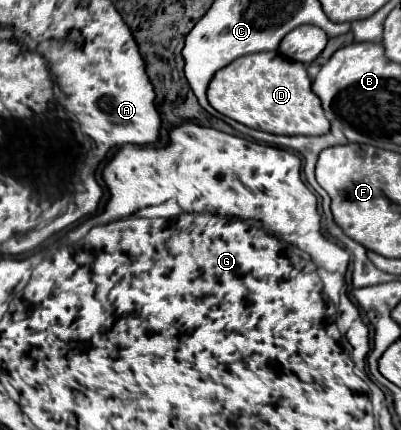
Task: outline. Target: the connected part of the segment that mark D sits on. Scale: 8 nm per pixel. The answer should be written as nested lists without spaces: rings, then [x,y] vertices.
[[[277,51],[243,55],[241,59],[235,59],[227,67],[219,69],[213,75],[213,81],[209,83],[207,99],[219,113],[223,113],[247,127],[261,129],[267,133],[275,133],[275,135],[325,135],[325,133],[329,133],[329,121],[323,115],[319,97],[311,91],[311,79],[305,71],[305,65],[287,59]]]

